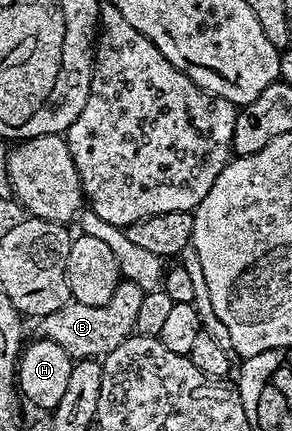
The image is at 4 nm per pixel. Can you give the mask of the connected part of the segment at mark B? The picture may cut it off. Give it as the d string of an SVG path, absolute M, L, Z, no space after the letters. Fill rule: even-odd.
M121 281L114 289L114 295L106 305L82 305L69 301L62 305L62 309L54 309L54 313L43 316L39 320L39 334L45 339L54 341L66 349L66 353L73 360L82 359L103 360L122 341L126 341L134 331L134 317L138 317L138 308L142 306L144 291L133 283Z

